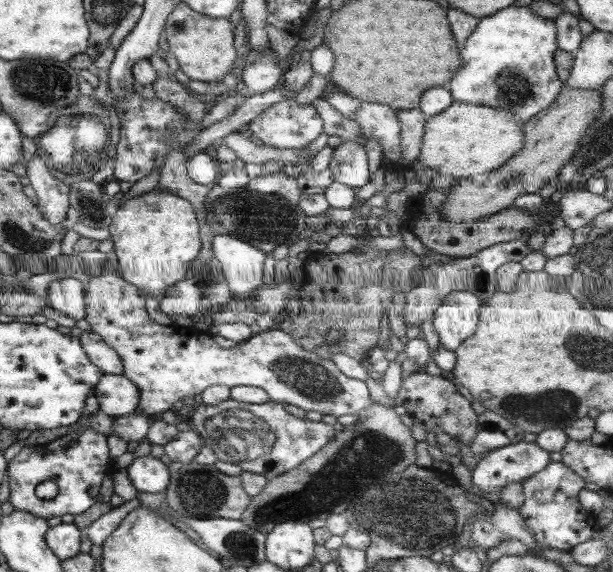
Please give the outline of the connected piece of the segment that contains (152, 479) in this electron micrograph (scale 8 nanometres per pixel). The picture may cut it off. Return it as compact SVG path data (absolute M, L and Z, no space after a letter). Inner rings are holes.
M154 454L136 458L128 457L125 470L137 492L164 491L170 481L167 467Z

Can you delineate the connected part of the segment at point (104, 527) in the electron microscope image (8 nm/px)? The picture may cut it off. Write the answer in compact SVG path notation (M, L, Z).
M134 497L122 505L112 507L109 511L92 522L85 528L86 535L92 545L100 546L104 540L118 527L123 517L135 507L141 506L140 501Z

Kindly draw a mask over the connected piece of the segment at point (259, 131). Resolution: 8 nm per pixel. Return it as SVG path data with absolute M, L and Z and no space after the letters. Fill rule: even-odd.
M291 99L273 104L269 109L257 115L248 123L252 136L265 146L277 149L305 149L319 134L321 134L321 118L310 105L297 105Z

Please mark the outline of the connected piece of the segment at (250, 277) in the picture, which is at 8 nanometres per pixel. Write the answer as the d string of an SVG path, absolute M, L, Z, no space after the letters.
M228 235L213 236L213 258L221 265L229 290L243 301L263 286L262 266L265 253Z

